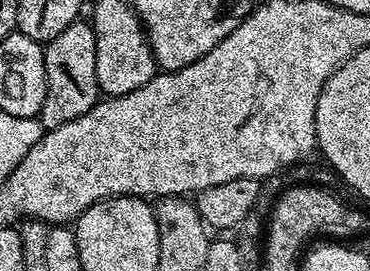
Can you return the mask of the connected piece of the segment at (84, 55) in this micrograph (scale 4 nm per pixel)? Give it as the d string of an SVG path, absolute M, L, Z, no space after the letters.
M78 18L63 34L55 34L44 45L45 97L39 123L42 129L58 128L91 110L97 105L99 89L95 78L95 34L92 23Z

